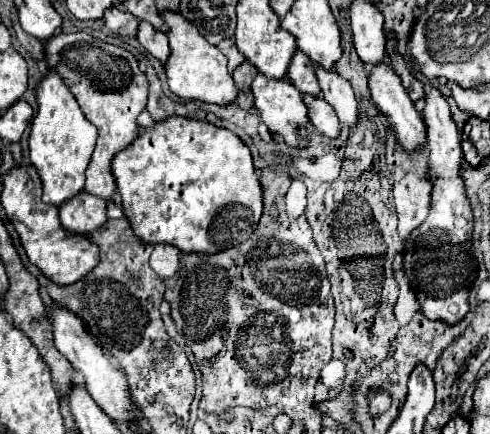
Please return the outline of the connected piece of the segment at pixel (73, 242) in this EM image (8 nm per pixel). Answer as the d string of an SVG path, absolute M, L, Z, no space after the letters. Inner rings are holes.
M15 167L11 173L3 175L3 191L1 191L1 205L11 219L15 231L21 237L21 245L33 265L37 265L45 277L49 277L57 285L73 285L81 281L89 271L95 269L99 263L99 249L91 243L85 235L71 235L67 233L57 215L55 205L47 205L41 199L43 187L37 175L37 169L29 167Z

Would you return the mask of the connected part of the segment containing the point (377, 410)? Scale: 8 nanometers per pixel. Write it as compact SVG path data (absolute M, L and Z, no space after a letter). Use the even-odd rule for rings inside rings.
M369 389L367 401L369 401L369 413L373 417L385 413L391 407L391 395L385 389Z

